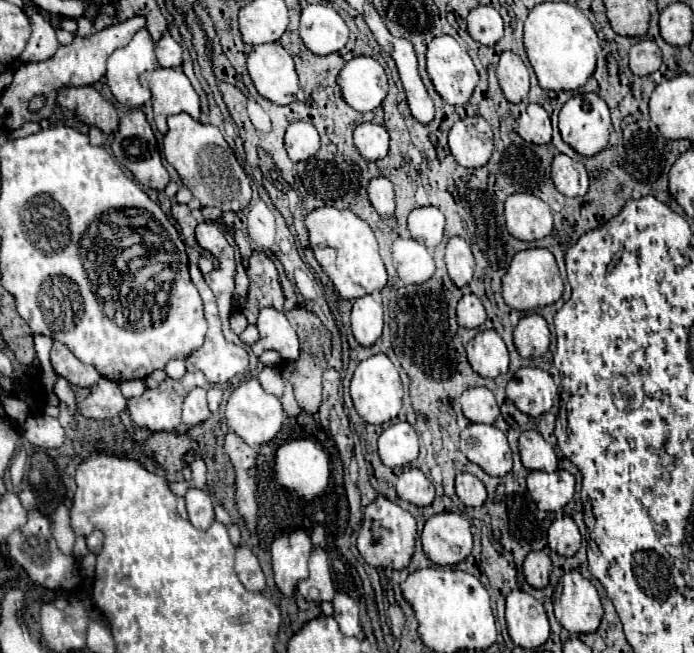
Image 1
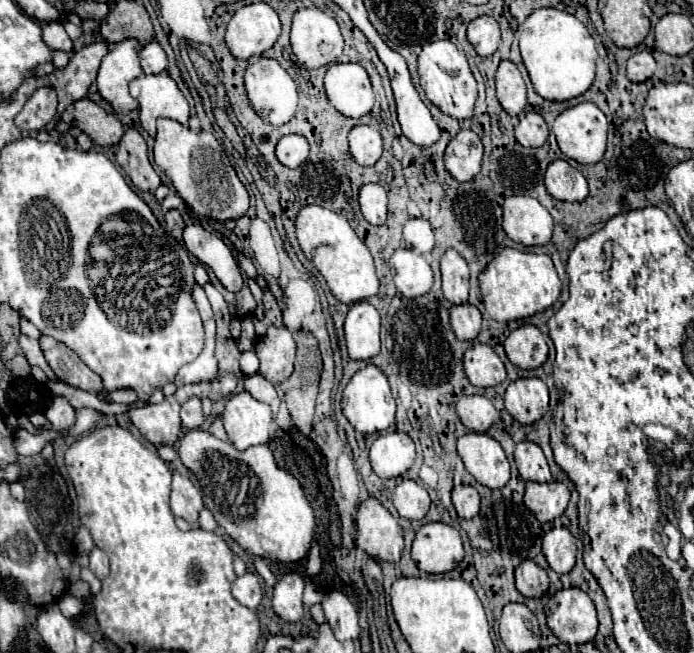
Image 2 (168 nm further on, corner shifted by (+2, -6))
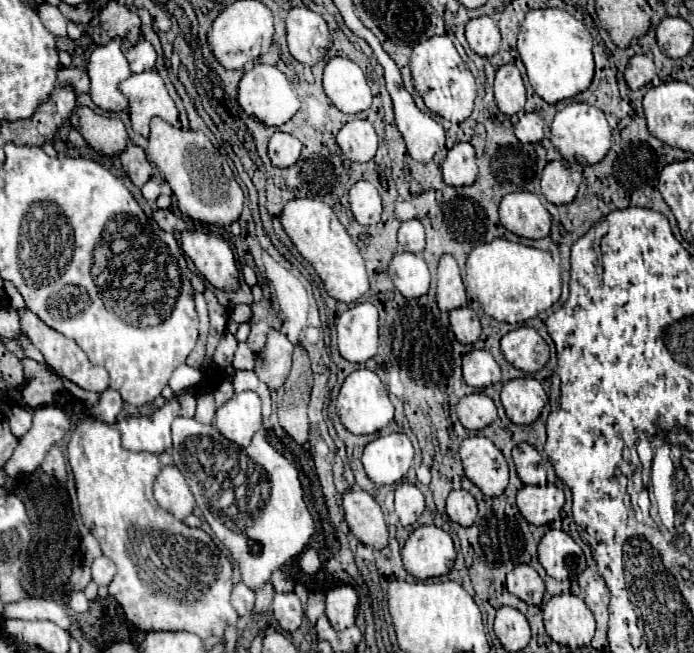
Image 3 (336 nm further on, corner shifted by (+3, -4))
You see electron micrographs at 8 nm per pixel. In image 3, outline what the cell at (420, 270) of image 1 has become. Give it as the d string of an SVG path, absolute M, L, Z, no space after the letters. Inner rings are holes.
M396 252L388 266L388 274L404 298L420 298L428 292L430 270L420 254Z

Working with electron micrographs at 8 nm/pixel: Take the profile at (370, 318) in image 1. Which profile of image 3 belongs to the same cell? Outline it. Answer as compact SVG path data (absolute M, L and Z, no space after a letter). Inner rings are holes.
M362 302L338 318L338 348L348 362L366 362L378 350L378 310Z

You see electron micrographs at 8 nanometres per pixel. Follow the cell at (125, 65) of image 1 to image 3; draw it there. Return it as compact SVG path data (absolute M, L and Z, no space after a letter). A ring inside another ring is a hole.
M114 38L106 46L98 46L88 62L90 76L90 96L96 106L110 112L122 112L128 108L128 100L118 90L118 84L128 78L130 66L122 50L122 40Z

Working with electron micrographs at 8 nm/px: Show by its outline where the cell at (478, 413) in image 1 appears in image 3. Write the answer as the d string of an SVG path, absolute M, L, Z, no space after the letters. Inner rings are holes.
M486 394L464 396L456 406L456 414L462 426L468 430L480 430L498 418L496 406Z

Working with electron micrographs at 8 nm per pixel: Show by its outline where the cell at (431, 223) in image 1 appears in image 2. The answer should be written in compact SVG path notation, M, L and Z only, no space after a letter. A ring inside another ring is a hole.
M411 218L403 228L403 240L407 248L415 248L417 252L431 252L435 246L433 230L425 218Z

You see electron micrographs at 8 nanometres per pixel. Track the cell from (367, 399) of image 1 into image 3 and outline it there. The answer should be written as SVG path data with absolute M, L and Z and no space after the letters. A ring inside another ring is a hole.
M358 368L344 380L338 400L336 400L336 408L338 408L338 416L340 416L342 424L352 434L374 434L374 432L382 430L394 418L394 404L388 398L386 386L368 368Z

